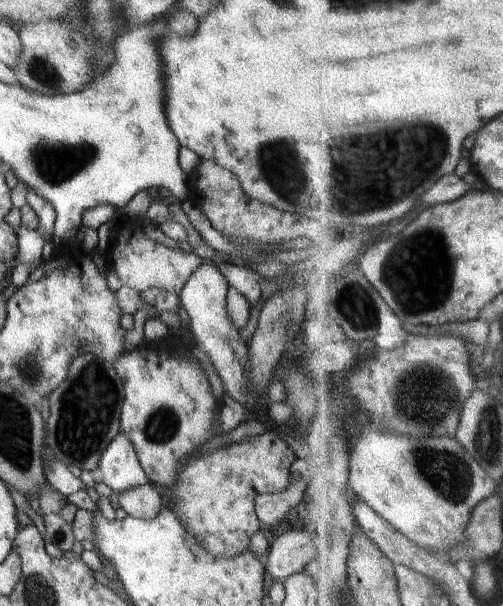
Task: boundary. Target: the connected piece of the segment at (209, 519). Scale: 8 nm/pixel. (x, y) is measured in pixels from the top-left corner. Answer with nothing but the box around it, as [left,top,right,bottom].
[169,432,301,557]

